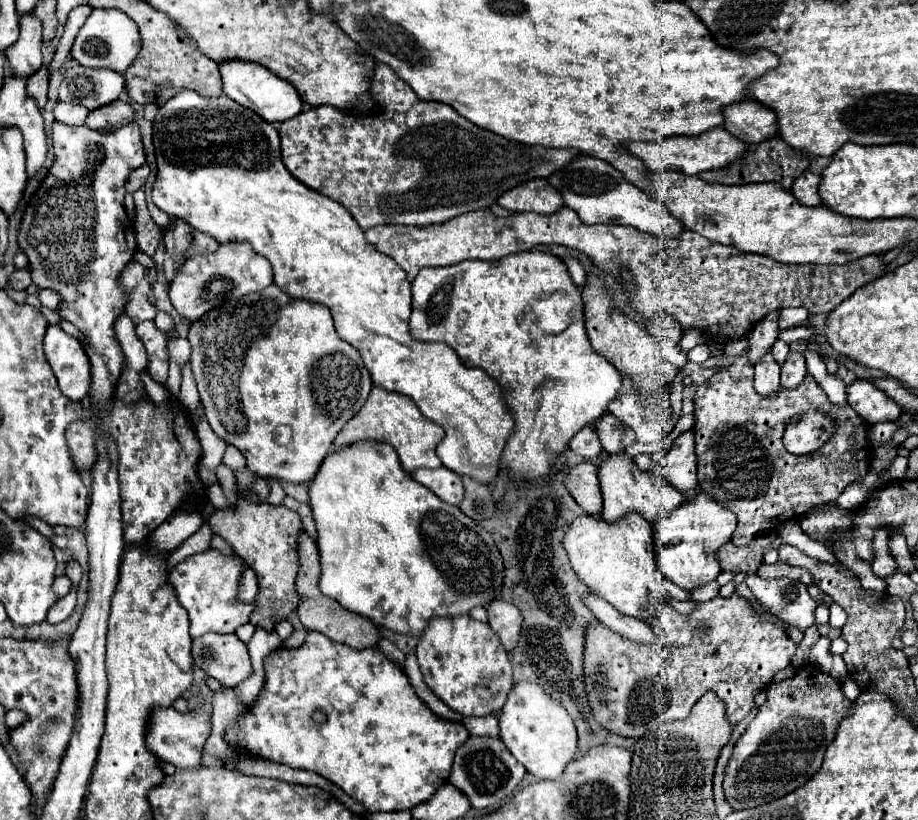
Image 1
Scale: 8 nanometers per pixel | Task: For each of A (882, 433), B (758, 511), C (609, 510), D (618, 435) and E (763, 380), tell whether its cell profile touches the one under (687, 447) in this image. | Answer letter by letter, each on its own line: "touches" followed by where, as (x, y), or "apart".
A: apart
B: touches (696, 458)
C: touches (668, 483)
D: apart
E: apart

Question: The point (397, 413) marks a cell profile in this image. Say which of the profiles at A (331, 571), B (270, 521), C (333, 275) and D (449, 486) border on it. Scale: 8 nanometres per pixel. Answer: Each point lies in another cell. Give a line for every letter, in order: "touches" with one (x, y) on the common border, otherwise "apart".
A: touches (378, 442)
B: apart
C: touches (421, 413)
D: touches (426, 467)

